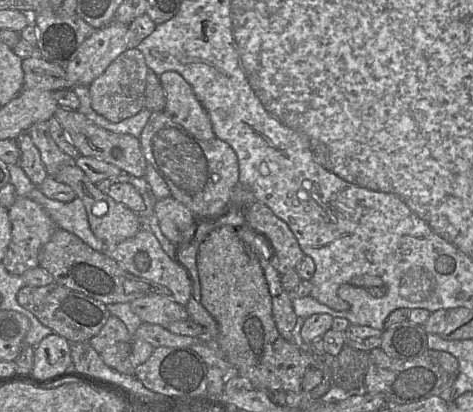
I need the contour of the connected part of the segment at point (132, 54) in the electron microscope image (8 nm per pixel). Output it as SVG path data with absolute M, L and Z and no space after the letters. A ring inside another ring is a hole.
M137 48L126 49L88 86L92 109L114 123L136 115L145 107L147 72L143 54Z

